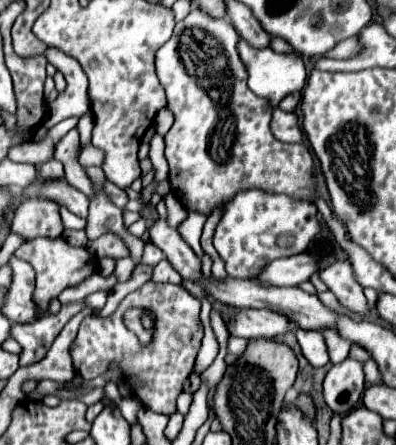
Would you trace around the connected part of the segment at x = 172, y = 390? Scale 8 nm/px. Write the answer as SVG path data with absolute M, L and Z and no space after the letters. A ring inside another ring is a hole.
M150 279L140 289L128 293L110 317L86 317L82 321L78 337L70 349L74 369L80 377L94 379L102 375L112 361L116 361L124 367L124 373L138 399L148 409L170 417L176 413L176 399L184 391L184 383L194 371L194 361L204 335L200 307L202 303L182 285L154 283ZM128 309L150 309L156 315L156 329L150 345L142 346L137 337L125 327L122 317ZM134 379L140 383L138 387L134 385Z

